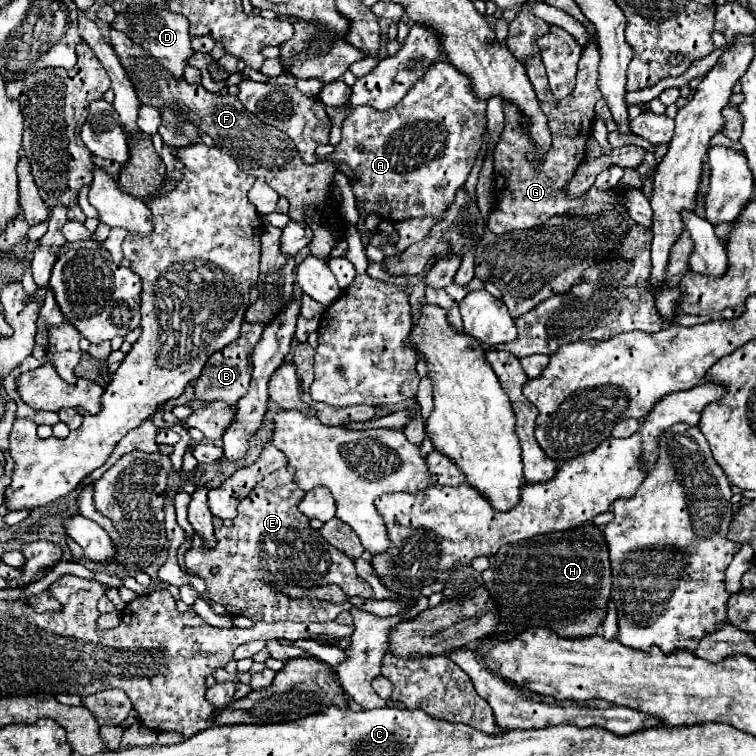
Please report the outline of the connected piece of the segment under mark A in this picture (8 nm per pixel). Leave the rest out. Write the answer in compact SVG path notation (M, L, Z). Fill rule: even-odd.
M435 62L431 64L429 72L425 72L423 80L419 80L419 84L407 92L395 110L381 114L369 106L351 108L341 126L341 142L335 146L335 152L329 158L343 160L357 174L353 194L365 214L377 212L389 222L439 214L443 208L447 208L447 204L453 202L455 192L465 184L477 160L487 124L485 106L487 104L481 100L475 100L471 82L465 74L457 72L447 62Z

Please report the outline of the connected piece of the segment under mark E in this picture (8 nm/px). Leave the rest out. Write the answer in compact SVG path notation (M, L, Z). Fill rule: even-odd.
M283 466L271 476L263 478L253 492L239 502L237 508L237 518L233 520L233 526L219 528L215 530L217 546L213 550L205 548L191 548L185 554L185 566L187 572L193 576L199 576L207 584L209 598L223 604L231 616L243 614L251 620L263 620L263 622L277 622L277 620L291 620L291 622L329 622L335 620L339 612L351 610L351 604L327 604L327 602L317 602L317 600L291 600L289 596L277 592L273 584L291 584L291 586L323 586L323 584L337 584L343 588L347 596L361 596L361 598L371 598L371 586L361 580L355 572L355 564L351 558L347 558L343 552L333 548L319 530L311 528L309 518L303 516L297 508L299 500L303 500L305 490L295 484L295 472L291 466ZM211 566L217 566L219 572L211 574Z

